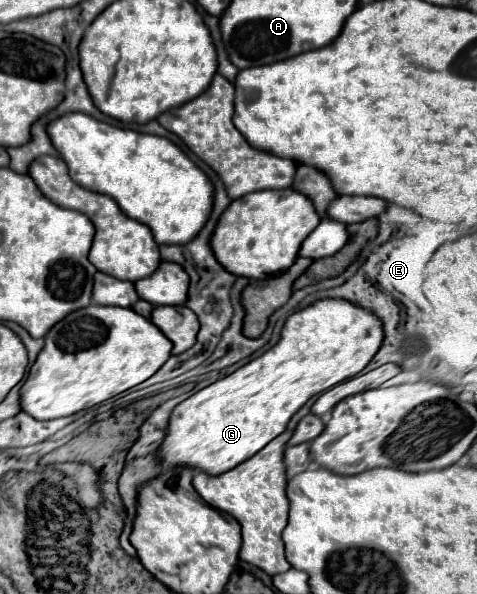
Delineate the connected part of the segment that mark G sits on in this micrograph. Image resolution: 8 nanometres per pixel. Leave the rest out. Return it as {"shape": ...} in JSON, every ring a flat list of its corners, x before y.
{"shape":[[322,299,290,315,282,329,280,341,270,351,236,369,232,375,226,375,224,379,200,389,174,407,168,427,164,429,164,441,158,449,158,461,170,469,192,467,194,471,206,475,222,475,224,471,234,469,278,437,286,429,290,417,310,397,356,377,380,349,382,337,384,333,380,331,380,319,376,319,376,315,368,315,368,311,360,311,360,307,352,307,352,303,344,303,344,299]]}

